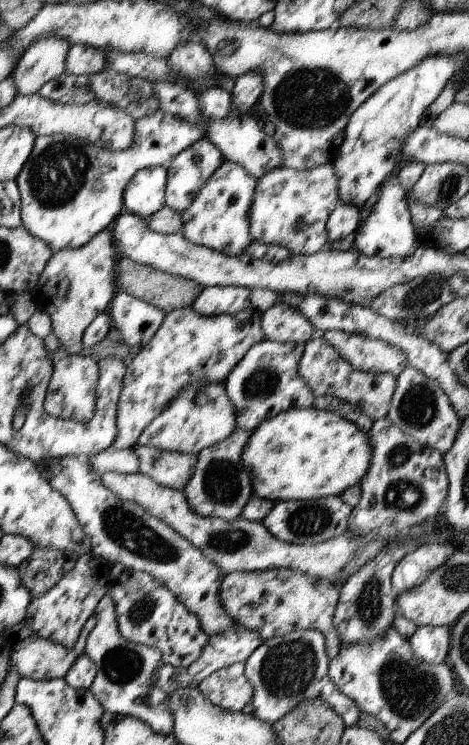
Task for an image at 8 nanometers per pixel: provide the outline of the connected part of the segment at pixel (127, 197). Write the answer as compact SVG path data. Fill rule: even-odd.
M149 166L135 174L128 182L124 193L123 212L140 215L148 220L165 205L167 169L161 166Z

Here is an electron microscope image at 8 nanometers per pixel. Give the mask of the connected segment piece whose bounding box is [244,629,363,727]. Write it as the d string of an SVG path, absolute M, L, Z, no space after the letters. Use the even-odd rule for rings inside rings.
M314 629L292 631L272 640L262 641L245 660L244 674L253 690L253 715L264 722L274 724L304 698L321 696L321 699L328 702L328 706L342 717L346 727L358 725L363 711L332 682L328 674L330 661L331 658L326 654L324 635Z

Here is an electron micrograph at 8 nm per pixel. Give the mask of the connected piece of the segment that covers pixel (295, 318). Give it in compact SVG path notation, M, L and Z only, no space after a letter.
M279 299L260 318L262 332L268 340L306 343L316 331L316 326L312 326L312 322L300 310Z

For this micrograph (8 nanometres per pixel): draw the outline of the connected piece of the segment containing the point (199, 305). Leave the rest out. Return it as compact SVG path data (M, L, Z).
M235 286L204 287L191 308L202 316L238 313L250 308L250 291L249 288Z

